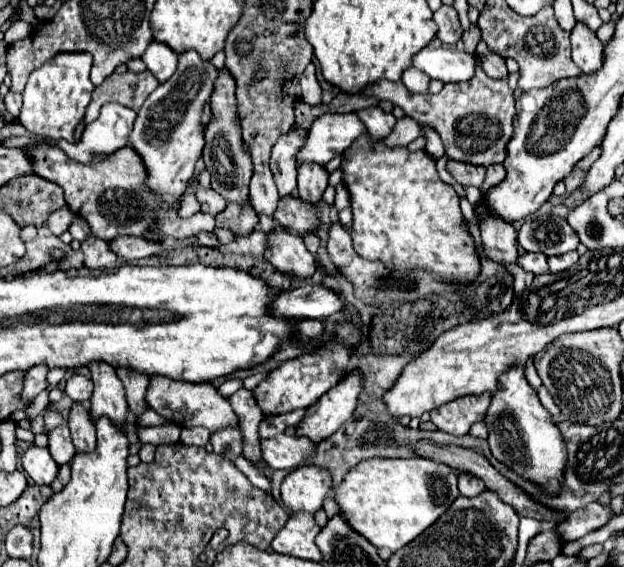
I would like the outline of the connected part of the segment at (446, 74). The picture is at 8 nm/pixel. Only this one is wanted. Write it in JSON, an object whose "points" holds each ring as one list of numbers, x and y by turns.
{"points":[[424,47,414,55,412,65,444,83,468,81,476,69,472,55,450,47]]}

